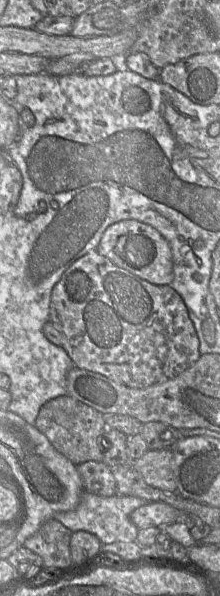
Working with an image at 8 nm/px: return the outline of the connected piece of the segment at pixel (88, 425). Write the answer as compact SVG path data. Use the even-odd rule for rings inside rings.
M69 395L58 396L44 403L34 426L60 454L75 465L87 461L103 461L103 453L99 449L99 437L106 430L103 414Z

